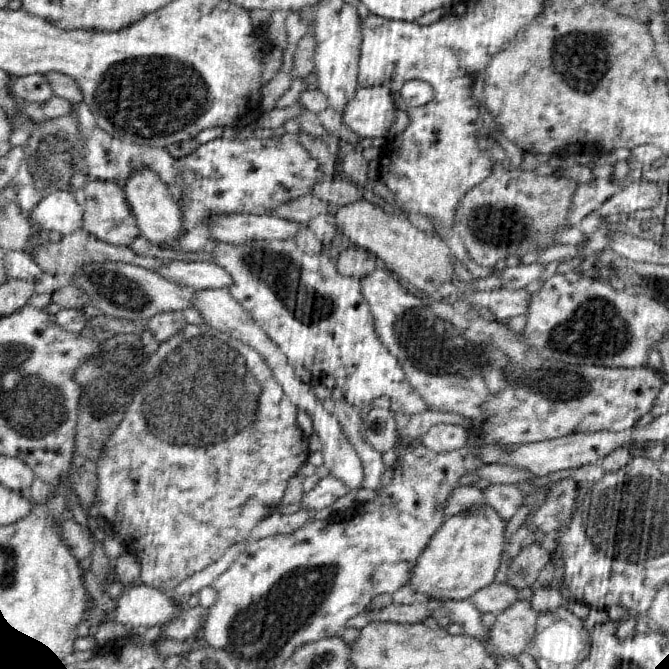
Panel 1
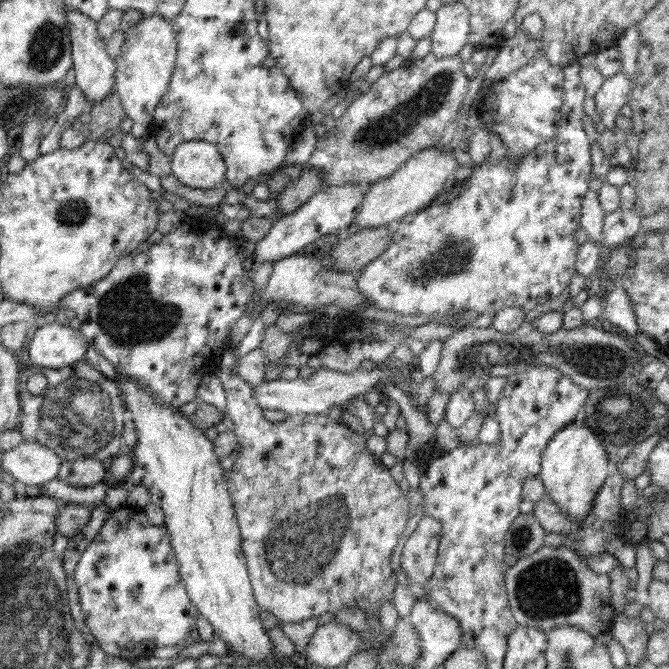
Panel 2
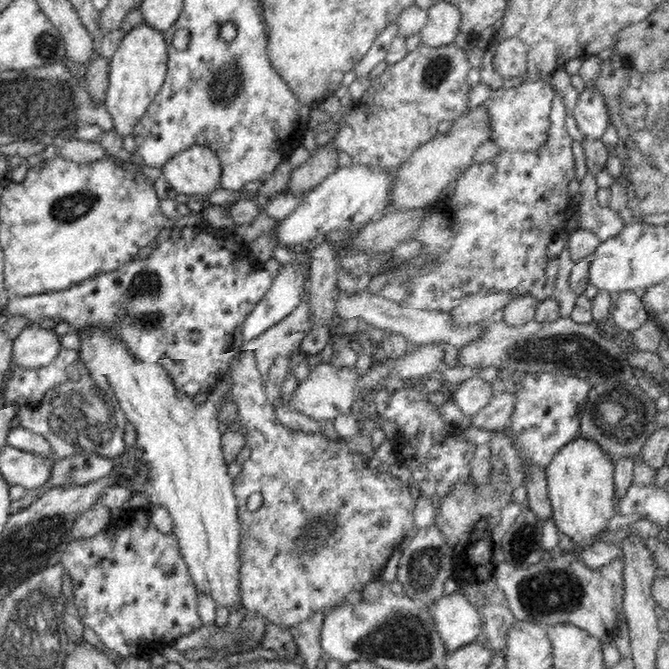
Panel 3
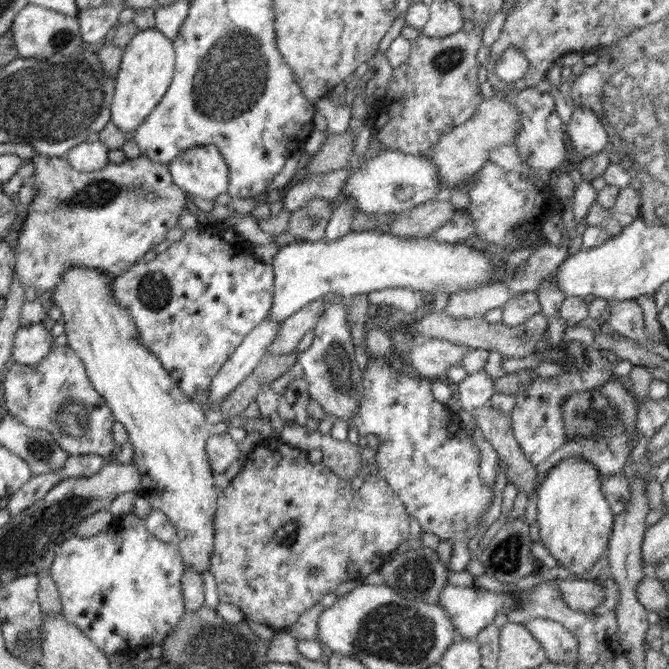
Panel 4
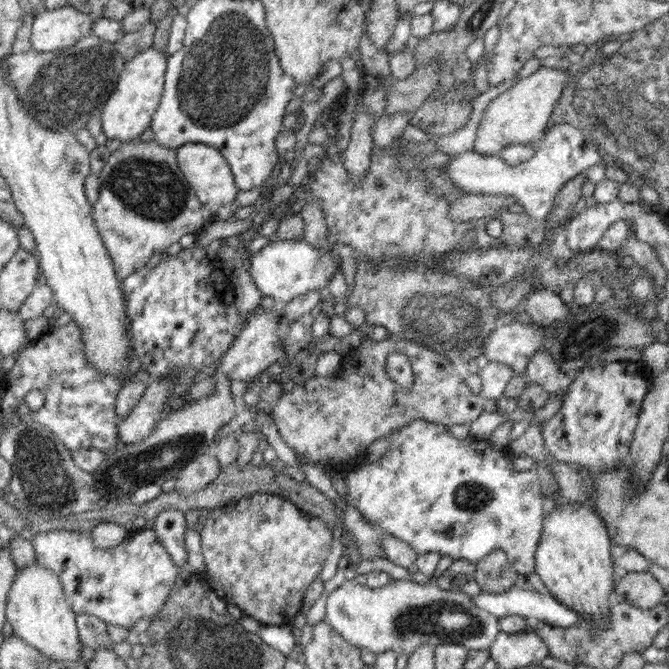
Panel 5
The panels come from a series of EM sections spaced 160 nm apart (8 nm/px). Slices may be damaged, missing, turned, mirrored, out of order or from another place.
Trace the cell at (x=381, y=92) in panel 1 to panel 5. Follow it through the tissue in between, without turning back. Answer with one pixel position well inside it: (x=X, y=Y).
(x=205, y=168)

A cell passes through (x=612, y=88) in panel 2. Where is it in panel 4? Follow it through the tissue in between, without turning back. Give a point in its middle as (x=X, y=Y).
(x=587, y=135)

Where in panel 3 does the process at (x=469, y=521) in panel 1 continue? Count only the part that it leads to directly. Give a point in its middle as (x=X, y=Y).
(x=581, y=480)

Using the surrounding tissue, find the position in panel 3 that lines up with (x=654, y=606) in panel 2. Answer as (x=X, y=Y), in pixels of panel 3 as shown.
(x=661, y=604)

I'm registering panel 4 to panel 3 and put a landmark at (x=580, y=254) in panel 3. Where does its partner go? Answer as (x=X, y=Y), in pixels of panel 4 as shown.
(x=587, y=252)

